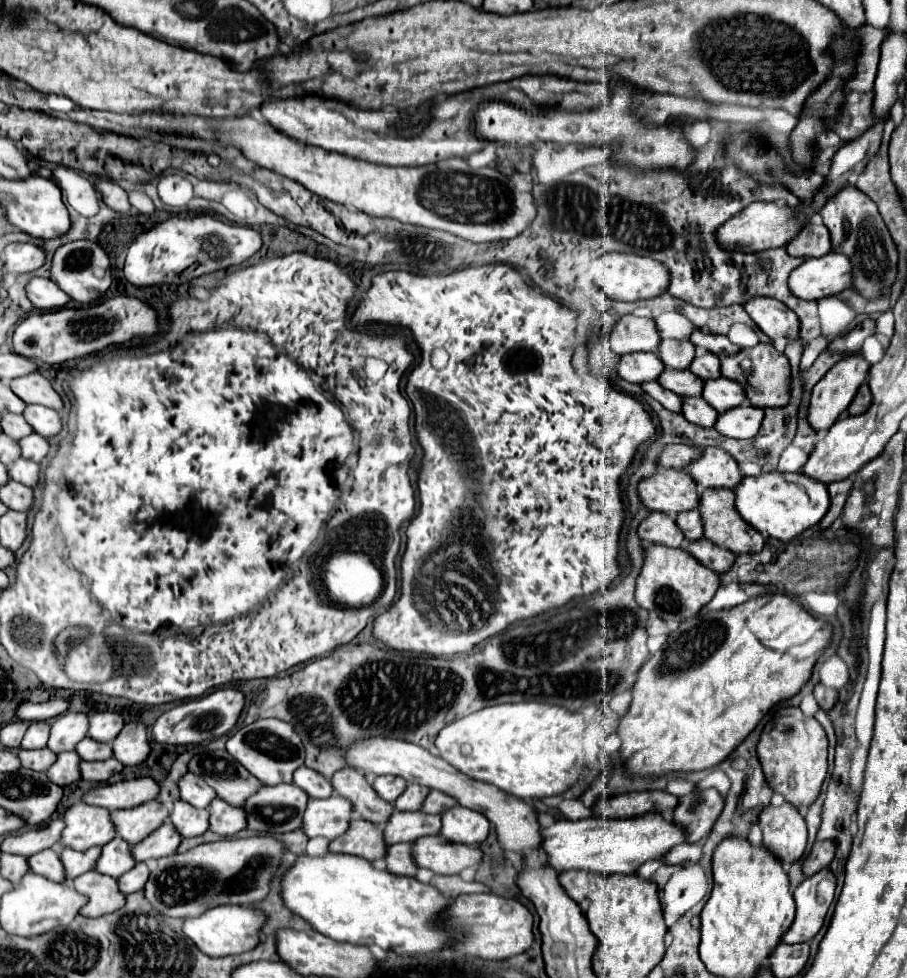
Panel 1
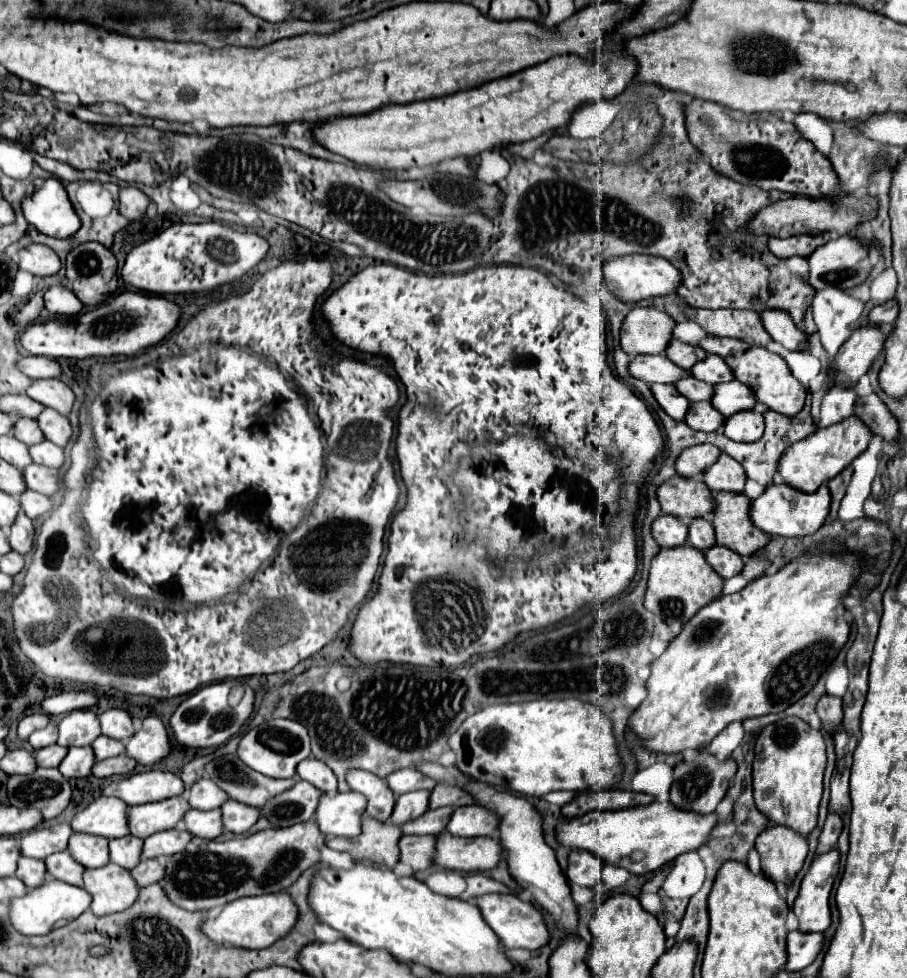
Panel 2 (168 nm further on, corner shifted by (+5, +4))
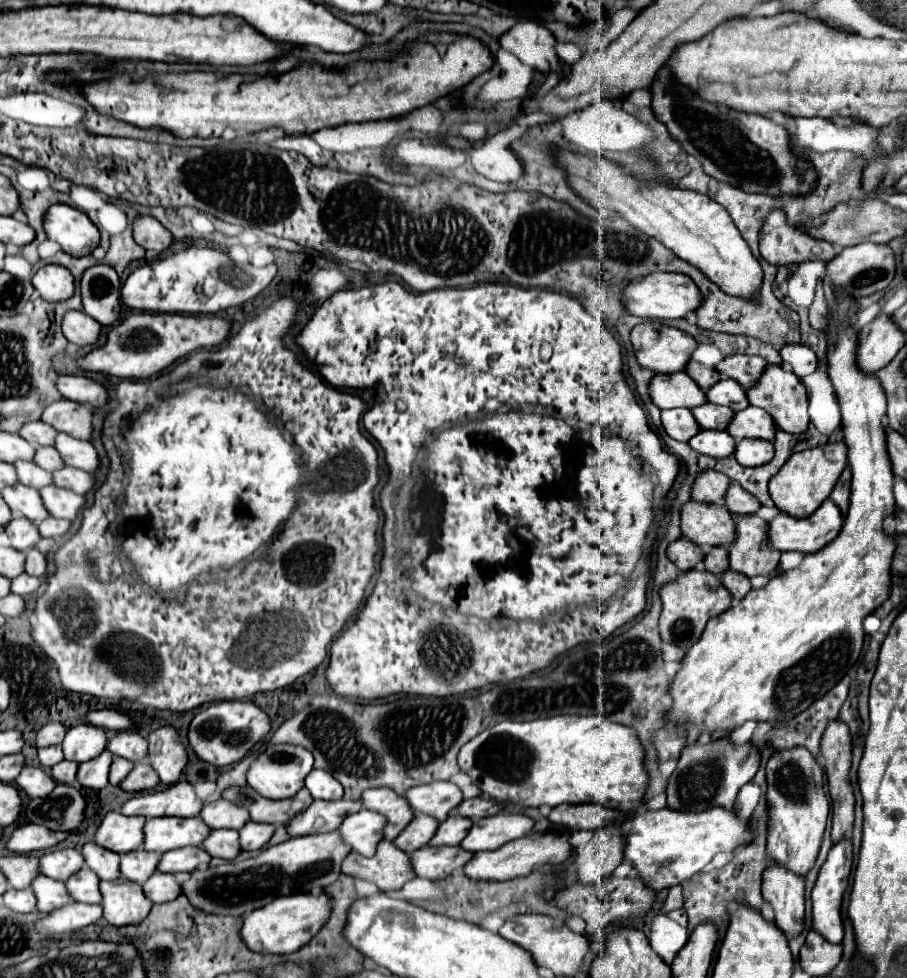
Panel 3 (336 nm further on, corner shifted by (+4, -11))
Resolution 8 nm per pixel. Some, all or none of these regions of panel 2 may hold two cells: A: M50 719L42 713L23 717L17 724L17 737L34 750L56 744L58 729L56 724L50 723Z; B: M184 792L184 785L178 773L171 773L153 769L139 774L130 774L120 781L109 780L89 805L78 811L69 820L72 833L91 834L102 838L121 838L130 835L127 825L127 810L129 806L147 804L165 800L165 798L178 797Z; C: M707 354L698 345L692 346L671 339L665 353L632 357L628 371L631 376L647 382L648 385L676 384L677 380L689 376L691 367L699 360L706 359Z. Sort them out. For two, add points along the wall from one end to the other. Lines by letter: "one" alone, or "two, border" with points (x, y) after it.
A: two, border (49, 723), (36, 729), (26, 741)
B: two, border (101, 793), (119, 798), (129, 805)
C: two, border (664, 353), (673, 363), (689, 371)

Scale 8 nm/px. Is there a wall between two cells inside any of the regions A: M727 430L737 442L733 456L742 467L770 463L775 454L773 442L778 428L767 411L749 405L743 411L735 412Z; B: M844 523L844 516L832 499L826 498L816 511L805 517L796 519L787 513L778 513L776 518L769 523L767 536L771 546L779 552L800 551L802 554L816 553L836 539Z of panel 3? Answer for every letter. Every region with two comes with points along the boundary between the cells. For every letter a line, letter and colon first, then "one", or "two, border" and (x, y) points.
A: two, border (737, 442), (741, 438), (748, 437), (762, 438), (772, 442)
B: one

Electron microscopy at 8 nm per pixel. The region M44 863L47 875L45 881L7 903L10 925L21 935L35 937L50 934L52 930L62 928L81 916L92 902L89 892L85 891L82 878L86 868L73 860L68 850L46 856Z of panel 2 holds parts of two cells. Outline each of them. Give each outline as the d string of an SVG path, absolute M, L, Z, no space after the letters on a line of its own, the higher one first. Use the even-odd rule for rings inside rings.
M68 850L46 856L44 863L47 876L57 878L67 884L84 887L82 877L86 868L73 860Z
M46 876L45 881L19 897L14 897L7 903L8 919L10 925L21 935L35 937L37 935L50 934L56 928L66 926L83 912L89 909L92 897L84 887L67 884L57 878Z

